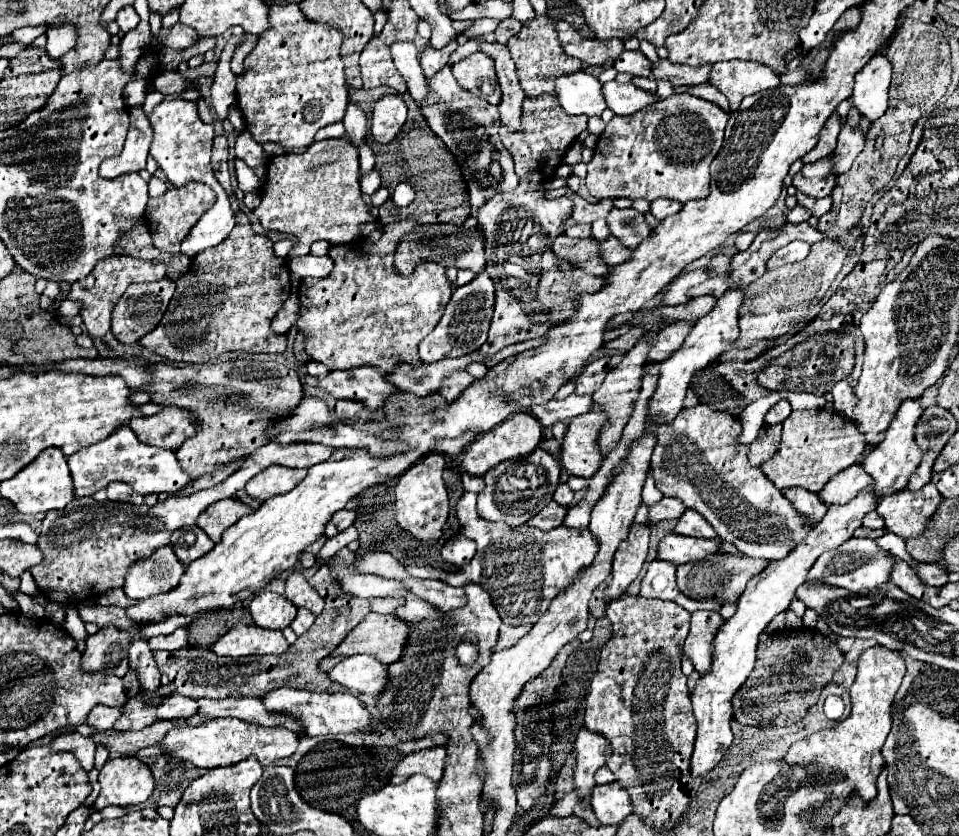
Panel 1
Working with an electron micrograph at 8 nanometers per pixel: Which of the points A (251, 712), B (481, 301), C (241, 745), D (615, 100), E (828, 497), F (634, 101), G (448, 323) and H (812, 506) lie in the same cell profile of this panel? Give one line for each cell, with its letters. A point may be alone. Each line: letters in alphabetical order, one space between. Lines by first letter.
A
B G
C
D F
E
H

